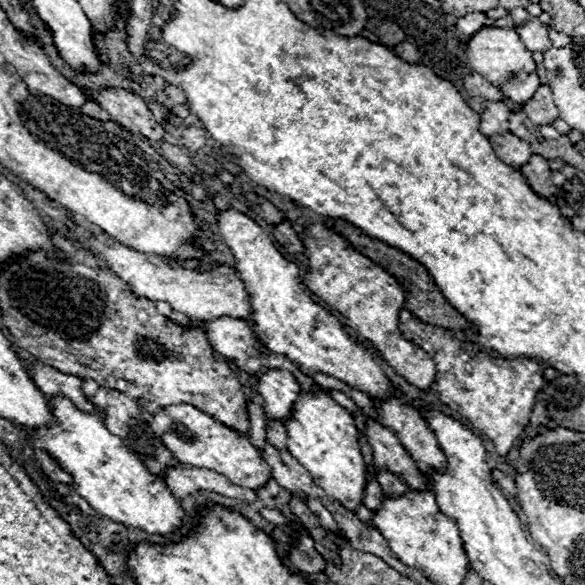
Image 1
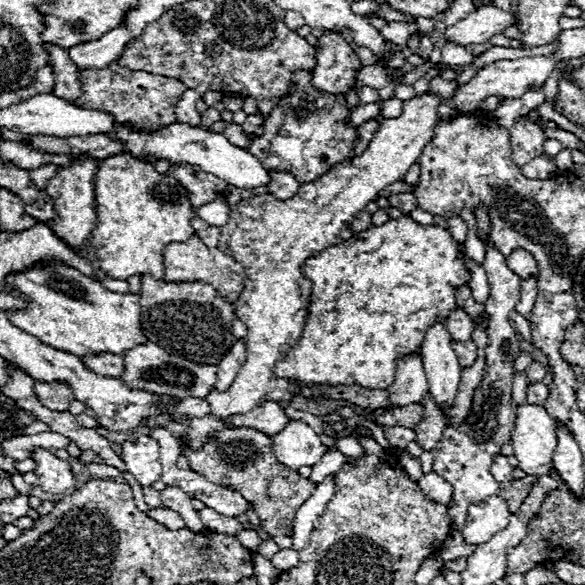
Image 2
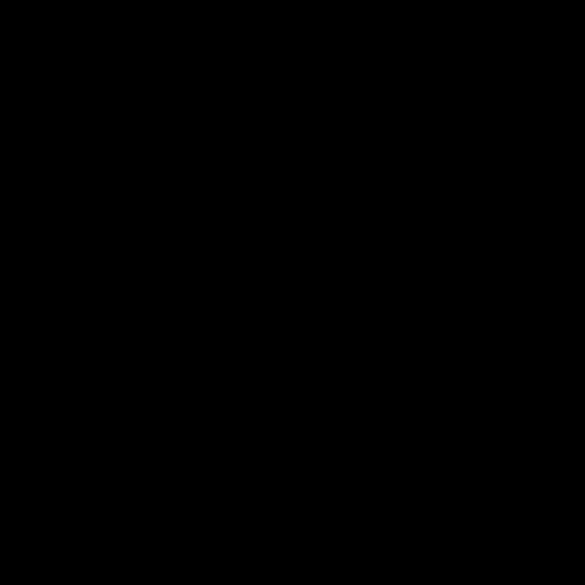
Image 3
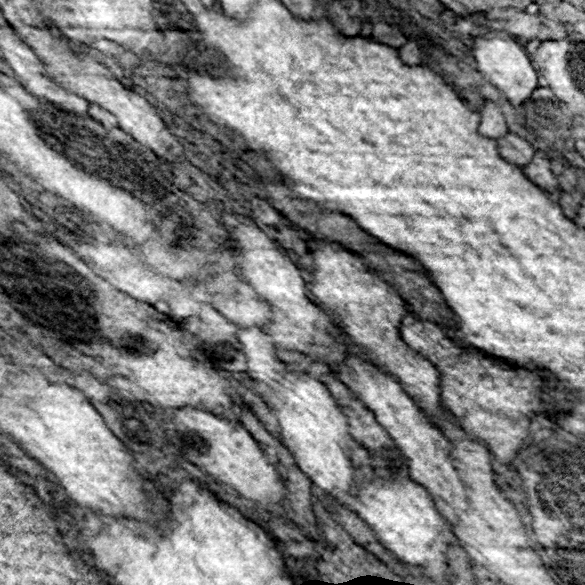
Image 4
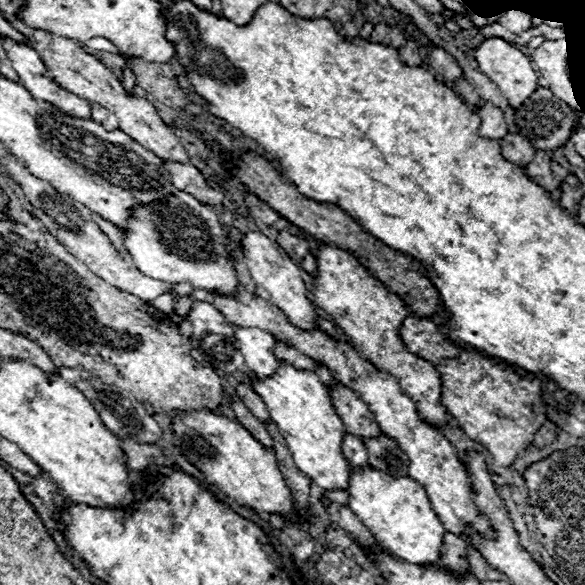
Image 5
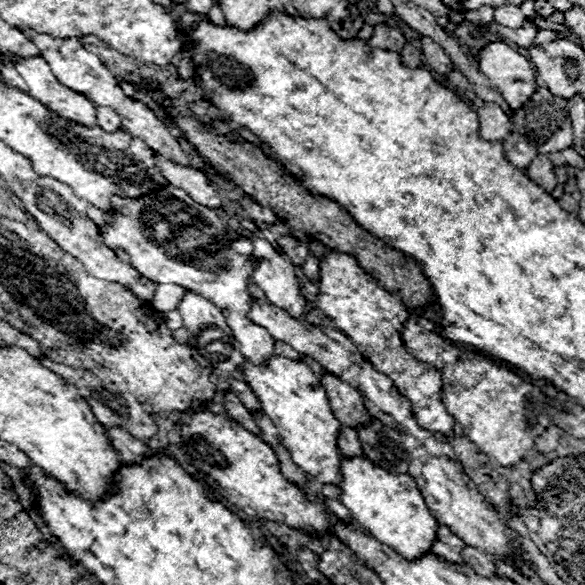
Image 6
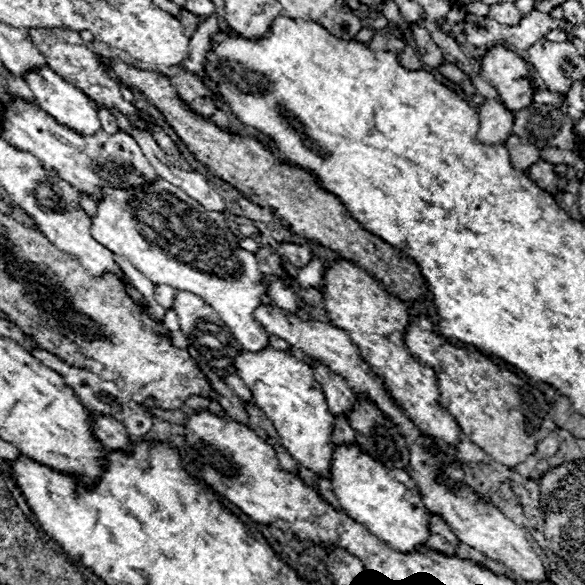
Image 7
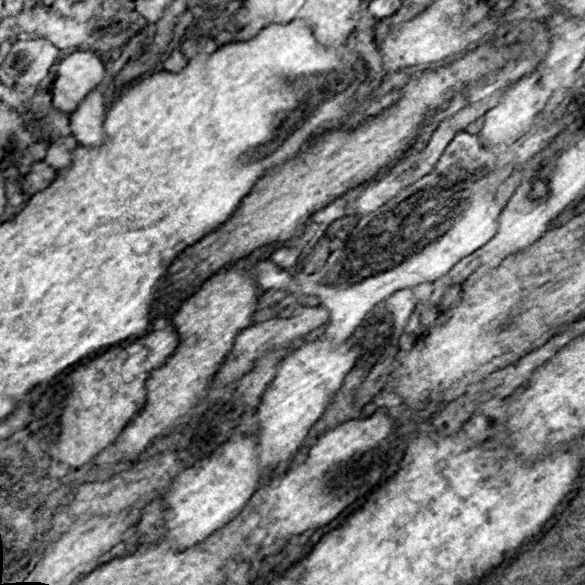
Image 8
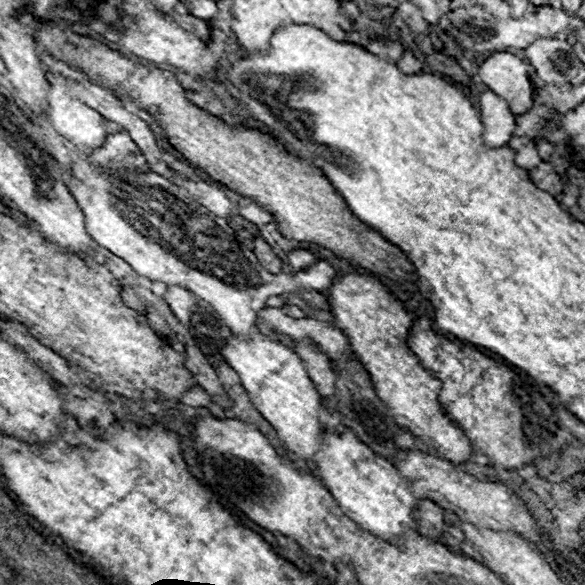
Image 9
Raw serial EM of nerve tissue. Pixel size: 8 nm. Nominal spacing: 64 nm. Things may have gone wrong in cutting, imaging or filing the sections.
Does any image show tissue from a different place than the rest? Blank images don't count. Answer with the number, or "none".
2

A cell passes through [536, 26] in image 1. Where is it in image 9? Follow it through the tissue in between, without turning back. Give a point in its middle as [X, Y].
[496, 6]

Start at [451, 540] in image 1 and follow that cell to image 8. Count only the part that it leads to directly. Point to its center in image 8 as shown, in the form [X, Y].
[204, 498]

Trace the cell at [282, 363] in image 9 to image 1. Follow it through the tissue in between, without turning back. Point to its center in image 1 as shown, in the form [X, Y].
[323, 437]

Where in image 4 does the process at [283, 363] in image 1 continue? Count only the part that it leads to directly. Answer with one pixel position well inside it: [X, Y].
[217, 340]

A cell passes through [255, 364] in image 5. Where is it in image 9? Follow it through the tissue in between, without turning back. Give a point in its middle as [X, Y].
[166, 236]

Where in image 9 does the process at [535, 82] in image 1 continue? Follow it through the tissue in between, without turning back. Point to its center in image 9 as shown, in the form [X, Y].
[504, 73]

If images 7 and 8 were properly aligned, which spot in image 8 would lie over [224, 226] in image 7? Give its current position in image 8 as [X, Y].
[360, 226]

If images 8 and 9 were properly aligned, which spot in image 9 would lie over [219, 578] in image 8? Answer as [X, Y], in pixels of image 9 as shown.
[365, 578]

